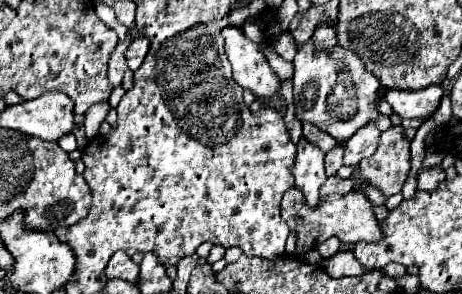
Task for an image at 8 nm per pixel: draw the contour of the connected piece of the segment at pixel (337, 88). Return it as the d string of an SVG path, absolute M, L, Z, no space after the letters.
M311 42L303 44L293 60L293 98L295 98L295 118L301 122L311 122L319 130L333 136L337 142L349 140L365 122L377 122L381 112L373 98L377 98L379 82L365 70L361 60L349 52L335 46L333 54L313 54Z

